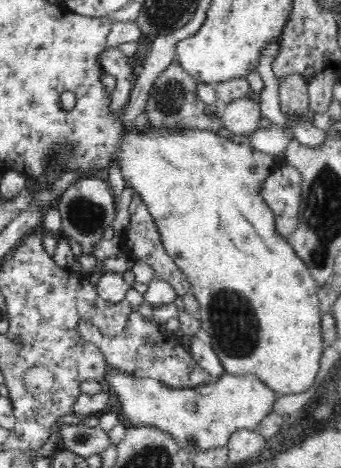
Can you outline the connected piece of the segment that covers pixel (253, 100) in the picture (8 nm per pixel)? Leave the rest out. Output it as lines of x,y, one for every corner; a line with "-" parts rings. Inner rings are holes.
254,94
223,103
221,117
224,119
225,134
234,139
247,140
259,128
261,113
259,98

